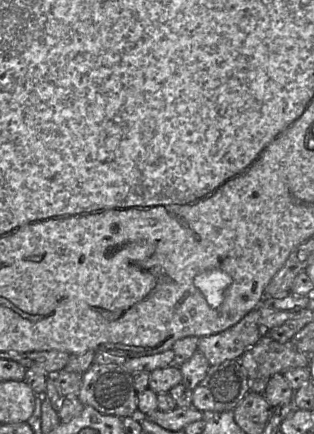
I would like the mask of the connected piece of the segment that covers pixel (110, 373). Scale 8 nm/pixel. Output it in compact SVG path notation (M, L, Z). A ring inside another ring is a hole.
M93 363L83 373L78 399L104 415L136 417L137 392L133 375L115 364Z

